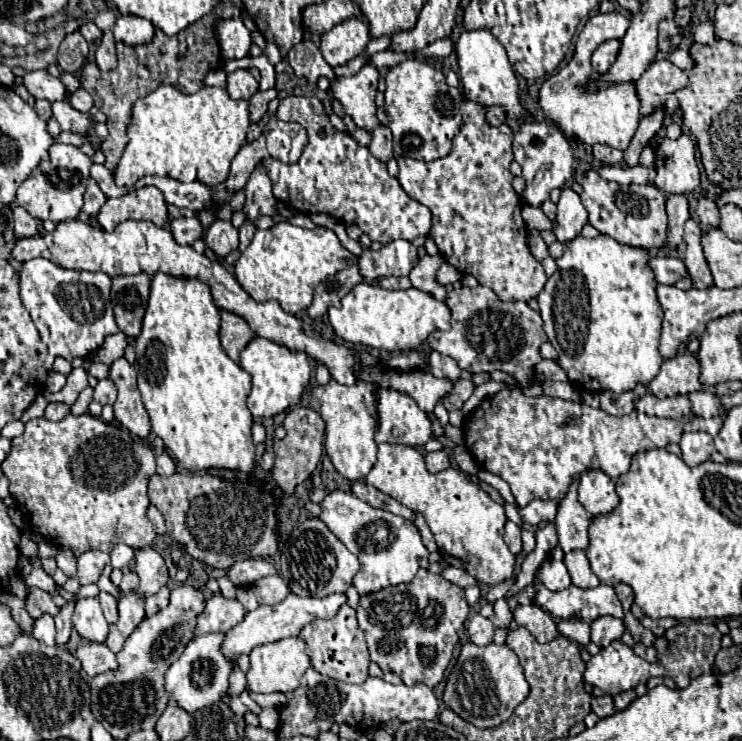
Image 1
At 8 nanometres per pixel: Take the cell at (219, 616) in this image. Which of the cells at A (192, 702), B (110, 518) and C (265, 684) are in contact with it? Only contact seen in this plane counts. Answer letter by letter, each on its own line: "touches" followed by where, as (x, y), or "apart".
A: touches (210, 631)
B: apart
C: apart

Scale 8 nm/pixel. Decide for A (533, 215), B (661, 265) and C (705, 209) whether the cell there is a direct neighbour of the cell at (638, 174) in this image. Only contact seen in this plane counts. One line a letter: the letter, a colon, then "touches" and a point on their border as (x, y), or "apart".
A: apart
B: apart
C: apart

